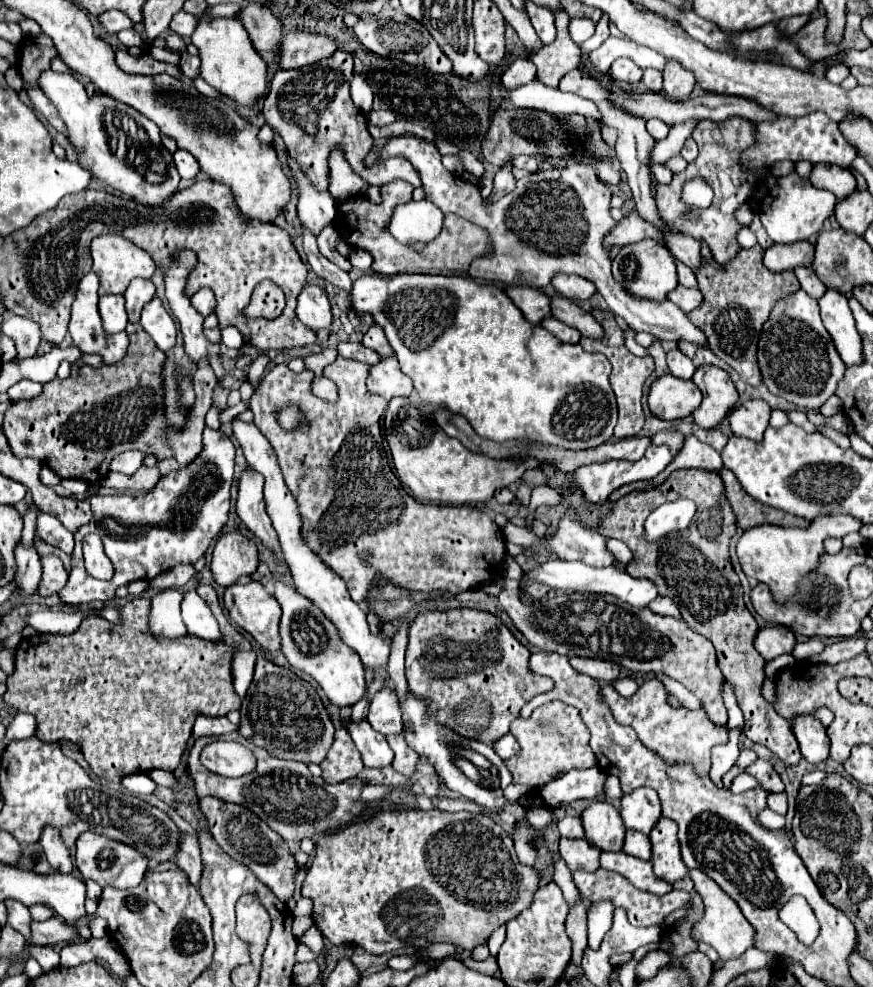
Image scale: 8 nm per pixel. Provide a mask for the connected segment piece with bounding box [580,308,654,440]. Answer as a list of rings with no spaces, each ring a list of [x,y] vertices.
[[[592,308],[590,314],[600,322],[600,326],[604,328],[604,336],[600,340],[596,338],[586,338],[582,336],[580,346],[588,352],[602,352],[610,362],[612,362],[612,374],[610,374],[610,384],[612,390],[616,394],[618,400],[618,424],[614,428],[614,436],[620,438],[630,438],[630,436],[638,436],[642,432],[644,426],[644,412],[642,412],[642,386],[646,382],[646,378],[654,372],[654,362],[642,362],[642,358],[636,358],[626,346],[624,346],[624,332],[620,330],[620,326],[614,320],[612,312],[604,312],[600,308]]]

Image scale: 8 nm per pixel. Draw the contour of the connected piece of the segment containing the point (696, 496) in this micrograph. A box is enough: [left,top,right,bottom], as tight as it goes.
[598,470,802,764]

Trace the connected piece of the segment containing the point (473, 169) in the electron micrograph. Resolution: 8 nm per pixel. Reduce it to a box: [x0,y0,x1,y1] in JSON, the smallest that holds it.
[462,152,482,180]

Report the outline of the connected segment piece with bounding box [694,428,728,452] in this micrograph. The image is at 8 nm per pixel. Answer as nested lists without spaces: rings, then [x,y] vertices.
[[[694,428],[694,436],[700,438],[704,444],[710,444],[714,450],[722,452],[722,446],[726,446],[728,436],[720,430],[702,430],[702,428]]]

